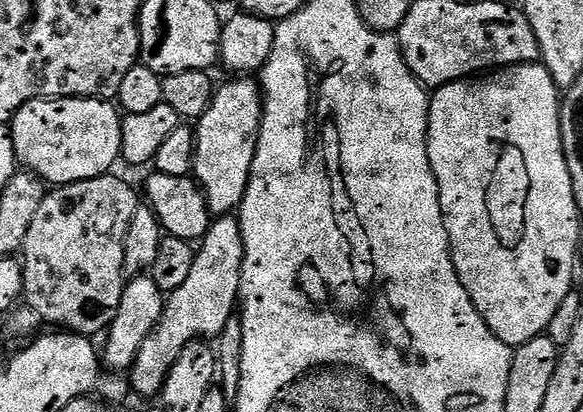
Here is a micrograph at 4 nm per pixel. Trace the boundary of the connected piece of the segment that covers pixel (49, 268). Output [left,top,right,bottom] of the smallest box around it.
[22,175,138,339]

